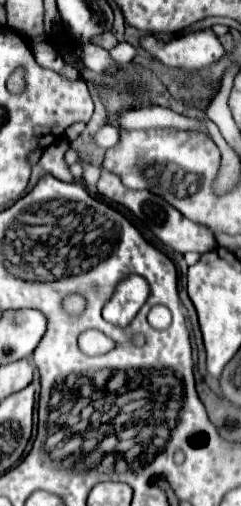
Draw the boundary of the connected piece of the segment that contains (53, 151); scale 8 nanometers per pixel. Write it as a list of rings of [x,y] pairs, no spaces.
[[[60,138],[56,144],[52,144],[50,148],[44,150],[44,156],[40,158],[38,164],[48,174],[52,174],[52,176],[56,176],[56,178],[60,178],[64,182],[74,182],[74,176],[72,176],[68,164],[64,162],[64,154],[66,154],[68,148],[70,148],[70,142],[66,138]]]

